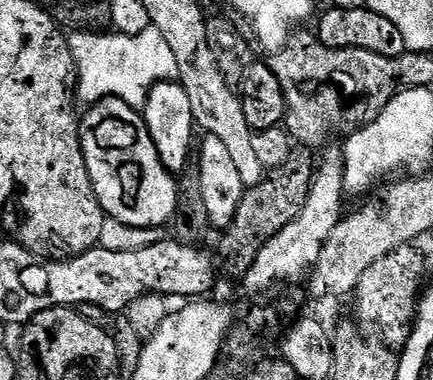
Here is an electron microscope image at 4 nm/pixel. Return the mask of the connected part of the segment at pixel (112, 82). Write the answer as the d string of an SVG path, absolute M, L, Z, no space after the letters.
M149 27L138 35L126 35L117 31L103 33L72 33L72 54L76 60L76 88L74 90L85 106L91 107L107 97L122 99L130 107L143 110L148 102L148 92L159 81L176 81L178 63L174 51L157 29Z

